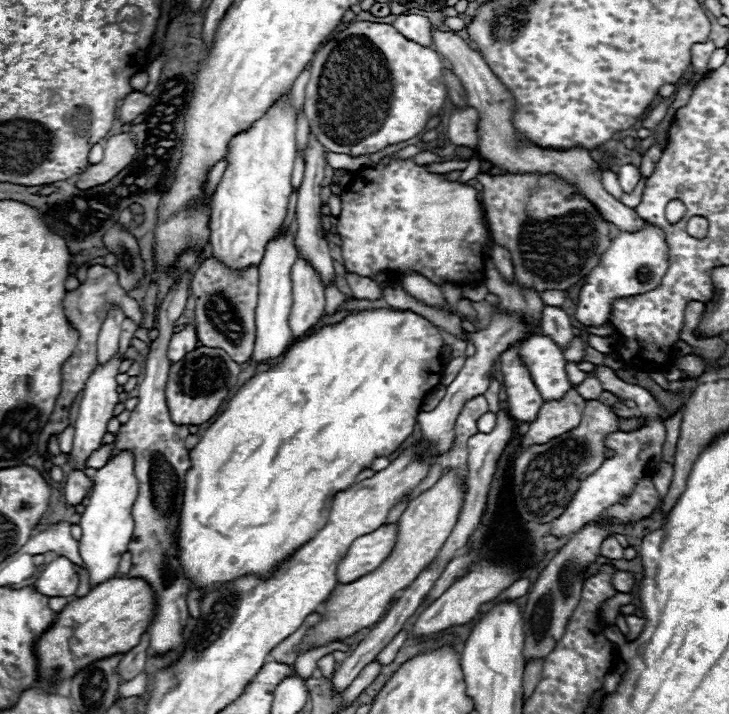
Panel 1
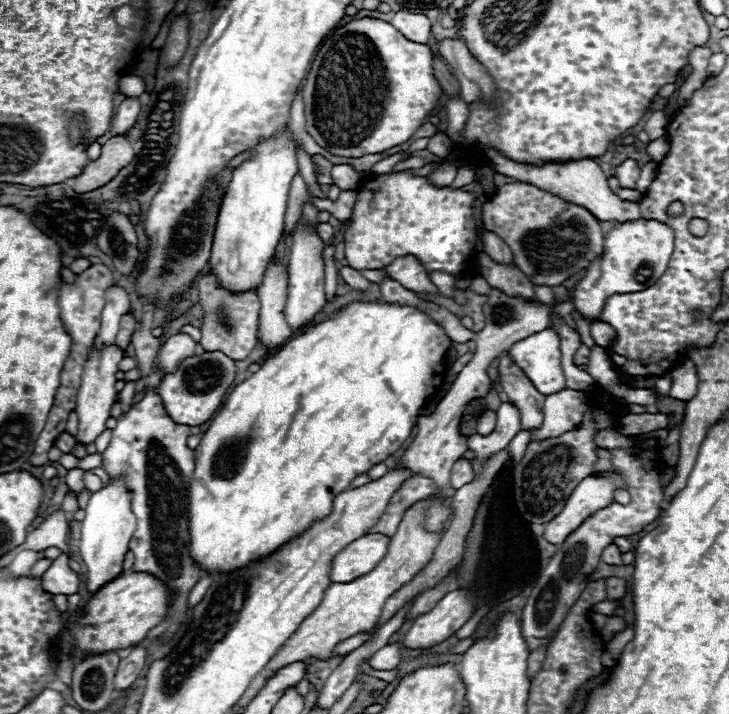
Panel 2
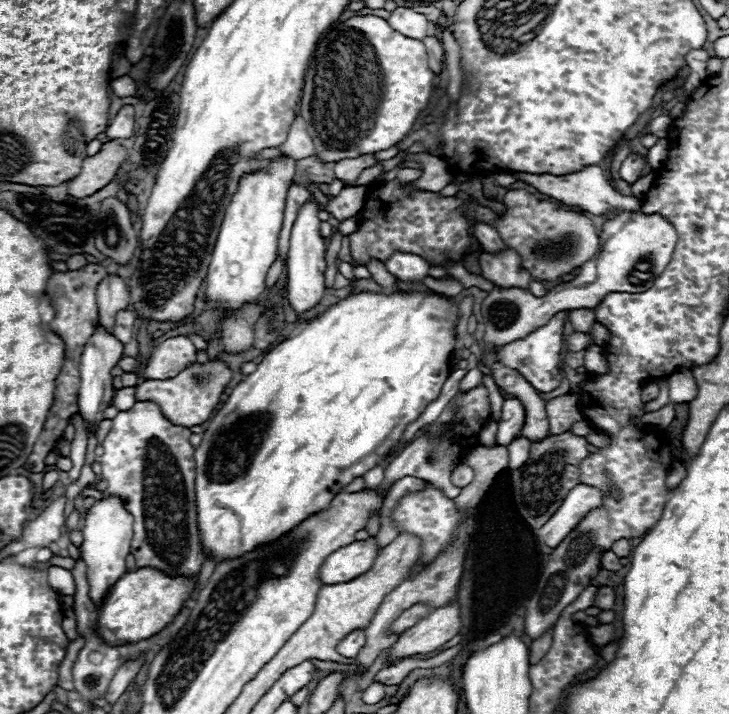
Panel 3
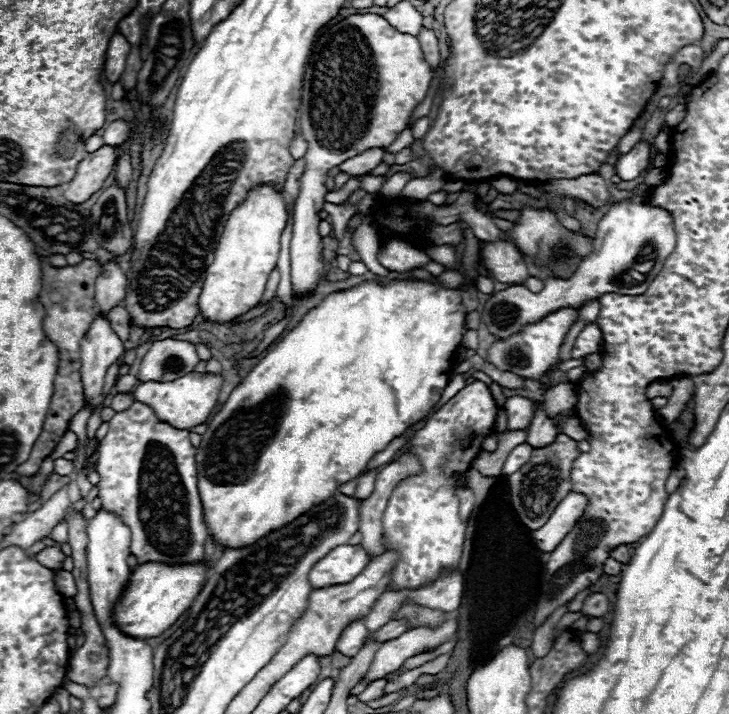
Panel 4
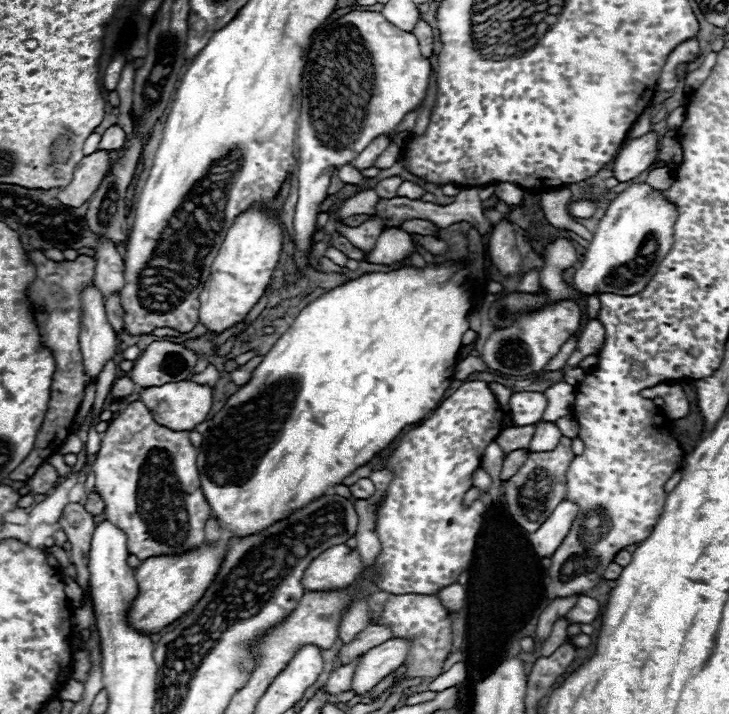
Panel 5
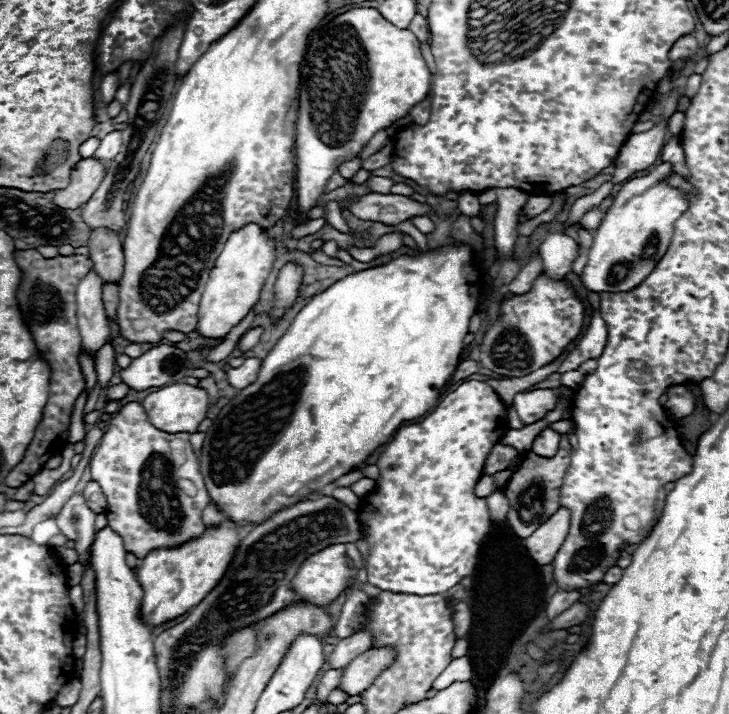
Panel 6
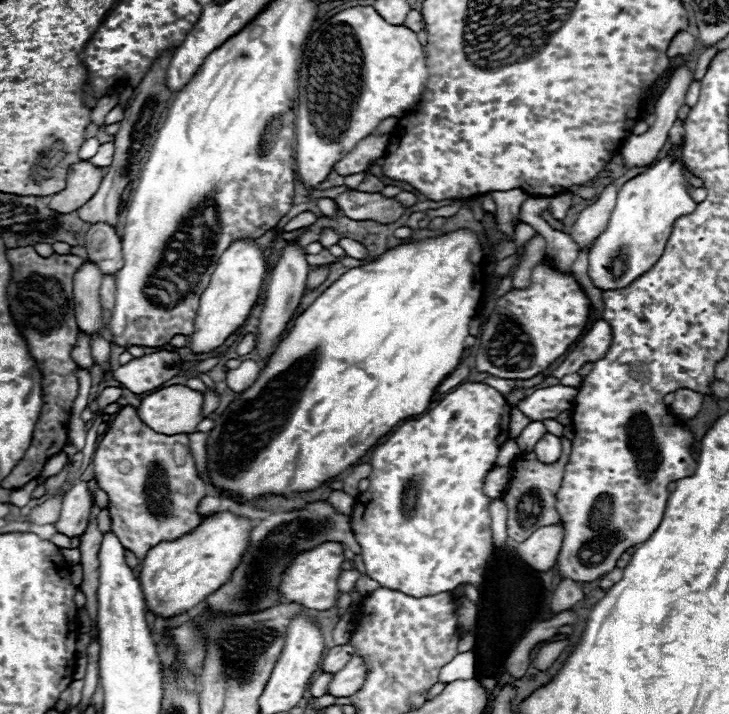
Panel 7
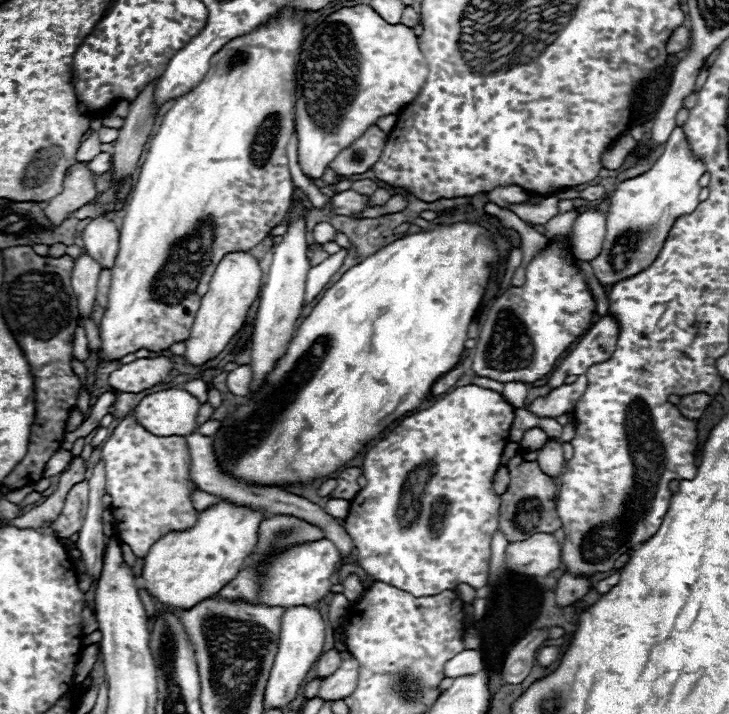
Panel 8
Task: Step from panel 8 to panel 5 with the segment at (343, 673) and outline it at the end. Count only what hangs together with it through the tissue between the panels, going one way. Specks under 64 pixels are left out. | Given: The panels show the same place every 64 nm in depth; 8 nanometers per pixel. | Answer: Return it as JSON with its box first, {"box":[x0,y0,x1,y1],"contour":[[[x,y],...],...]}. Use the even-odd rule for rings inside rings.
{"box":[352,640,408,694],"contour":[[[386,640],[380,646],[374,646],[368,650],[352,676],[352,690],[356,694],[368,692],[372,686],[376,686],[388,672],[396,670],[408,652],[408,642],[406,640]]]}

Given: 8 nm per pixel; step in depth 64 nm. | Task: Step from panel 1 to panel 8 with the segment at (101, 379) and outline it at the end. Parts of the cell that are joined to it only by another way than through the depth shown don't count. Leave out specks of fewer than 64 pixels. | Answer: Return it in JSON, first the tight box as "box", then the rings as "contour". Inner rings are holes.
{"box":[72,254,100,316],"contour":[[[80,254],[74,260],[72,270],[72,288],[78,296],[78,308],[80,316],[88,316],[92,312],[92,302],[96,298],[96,280],[100,274],[100,264],[90,258],[88,254]]]}

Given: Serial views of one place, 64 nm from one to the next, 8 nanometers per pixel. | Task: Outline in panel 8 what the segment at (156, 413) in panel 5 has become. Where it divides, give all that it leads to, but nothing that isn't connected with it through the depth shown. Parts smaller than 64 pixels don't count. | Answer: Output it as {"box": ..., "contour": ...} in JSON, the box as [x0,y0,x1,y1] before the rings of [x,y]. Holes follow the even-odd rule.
{"box":[134,388,200,436],"contour":[[[180,388],[148,394],[134,408],[136,420],[154,436],[188,436],[196,430],[200,402]]]}

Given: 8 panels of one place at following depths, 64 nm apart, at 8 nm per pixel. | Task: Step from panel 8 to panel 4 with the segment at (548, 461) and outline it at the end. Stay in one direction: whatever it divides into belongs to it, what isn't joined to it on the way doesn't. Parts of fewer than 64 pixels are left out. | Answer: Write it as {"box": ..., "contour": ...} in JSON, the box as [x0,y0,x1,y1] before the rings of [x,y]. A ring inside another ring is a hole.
{"box":[528,406,558,448],"contour":[[[540,406],[532,424],[528,426],[528,444],[532,448],[544,448],[548,444],[552,444],[558,436],[558,428],[554,426],[554,422],[544,414],[544,408]]]}

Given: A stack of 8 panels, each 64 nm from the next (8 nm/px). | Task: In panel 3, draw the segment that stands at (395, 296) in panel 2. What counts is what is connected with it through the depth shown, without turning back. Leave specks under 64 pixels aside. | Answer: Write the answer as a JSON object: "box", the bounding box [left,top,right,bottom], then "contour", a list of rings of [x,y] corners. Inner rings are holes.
{"box":[366,258,398,292],"contour":[[[372,258],[372,260],[366,264],[366,268],[370,270],[372,278],[382,286],[384,292],[394,292],[394,290],[398,288],[398,284],[394,282],[394,276],[386,270],[386,266],[384,266],[380,260],[374,260],[374,258]]]}

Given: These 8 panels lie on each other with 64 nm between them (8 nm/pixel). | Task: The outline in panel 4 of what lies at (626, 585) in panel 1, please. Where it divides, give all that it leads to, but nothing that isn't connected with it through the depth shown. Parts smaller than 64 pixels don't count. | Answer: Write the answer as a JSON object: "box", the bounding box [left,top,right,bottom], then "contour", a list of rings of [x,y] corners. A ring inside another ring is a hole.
{"box":[580,594,610,618],"contour":[[[590,594],[584,600],[580,614],[588,616],[588,618],[598,618],[598,616],[604,616],[608,610],[610,610],[610,604],[608,604],[608,598],[604,594]]]}

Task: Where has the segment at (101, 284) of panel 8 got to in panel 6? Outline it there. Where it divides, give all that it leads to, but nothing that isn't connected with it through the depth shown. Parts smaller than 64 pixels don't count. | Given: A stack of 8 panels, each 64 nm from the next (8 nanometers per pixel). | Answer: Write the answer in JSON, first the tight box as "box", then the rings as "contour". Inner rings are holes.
{"box":[102,282,118,320],"contour":[[[108,282],[102,286],[102,302],[106,308],[108,318],[116,320],[116,308],[118,308],[118,284]]]}

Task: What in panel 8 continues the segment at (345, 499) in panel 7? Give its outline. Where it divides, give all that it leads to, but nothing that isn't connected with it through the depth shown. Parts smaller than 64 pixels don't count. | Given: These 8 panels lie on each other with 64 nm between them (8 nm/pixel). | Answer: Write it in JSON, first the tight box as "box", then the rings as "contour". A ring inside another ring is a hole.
{"box":[324,498,350,520],"contour":[[[330,498],[328,504],[324,506],[324,510],[334,516],[336,520],[344,520],[348,516],[348,510],[350,510],[350,502],[348,500],[342,500],[342,498]]]}

